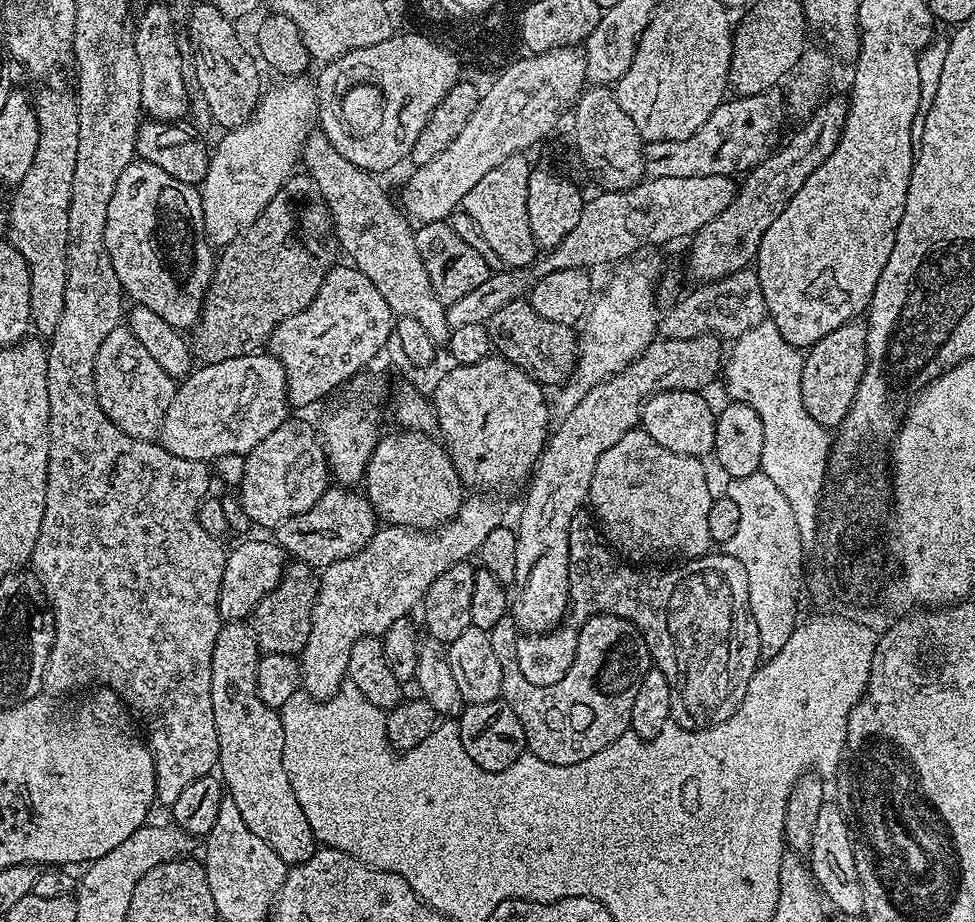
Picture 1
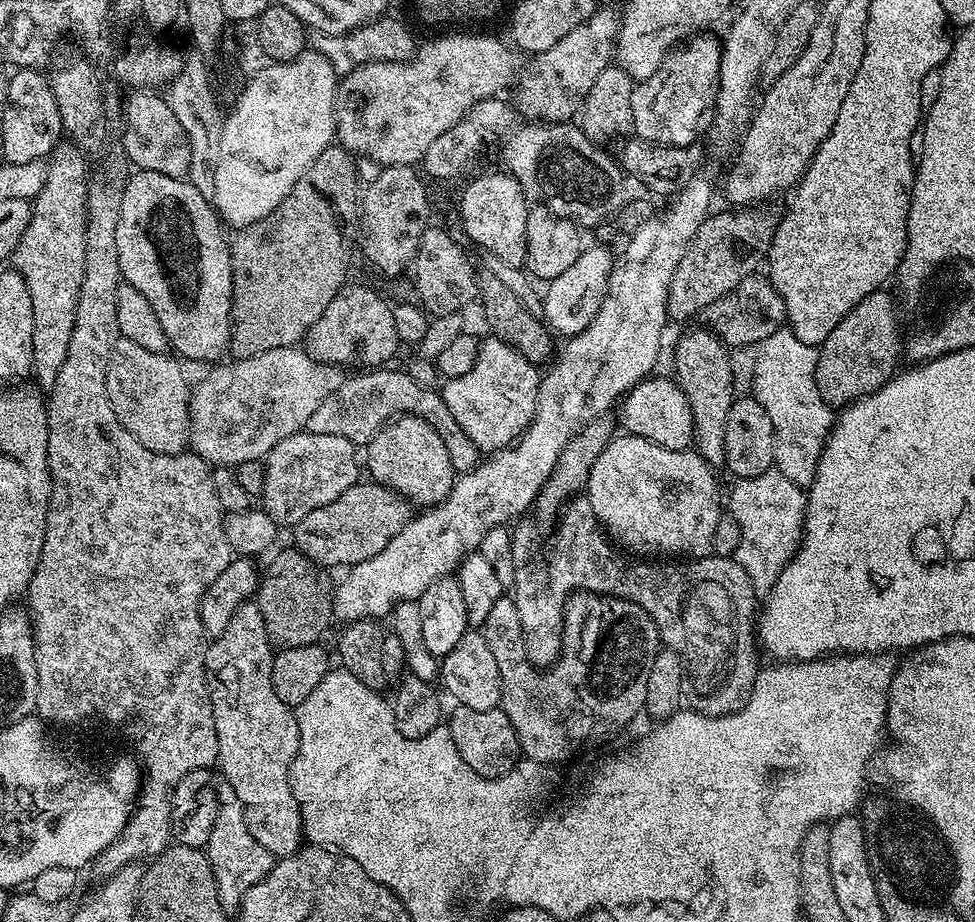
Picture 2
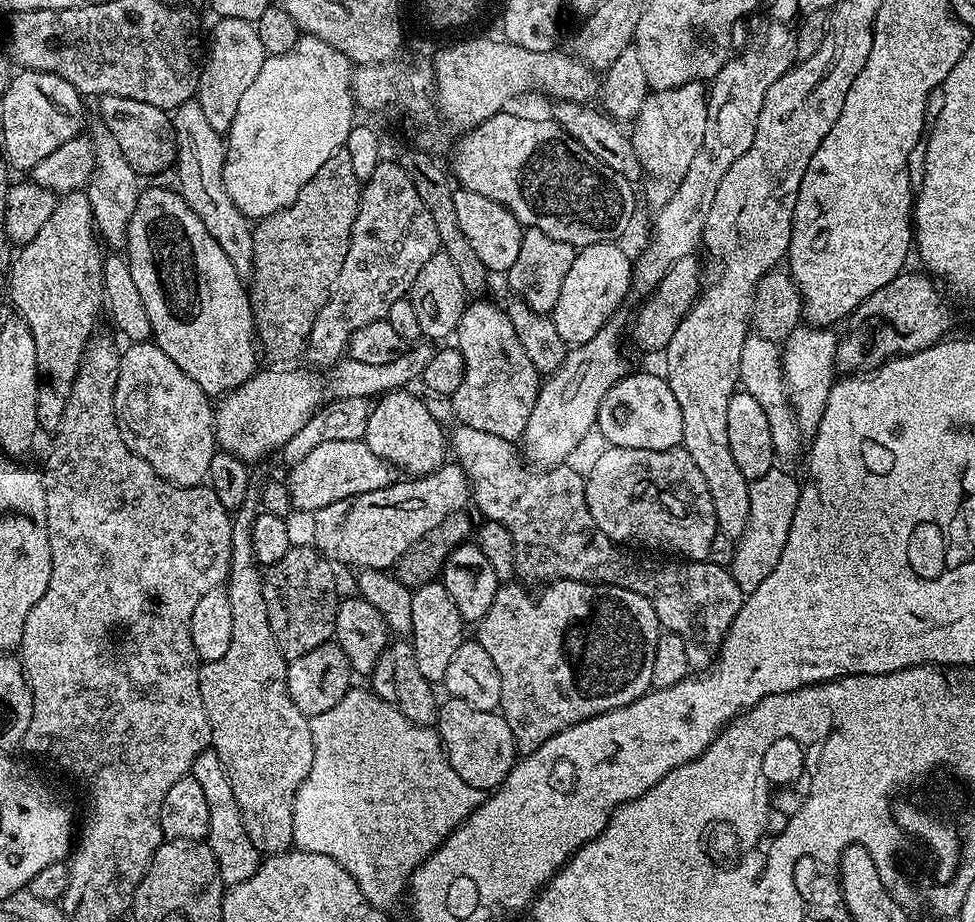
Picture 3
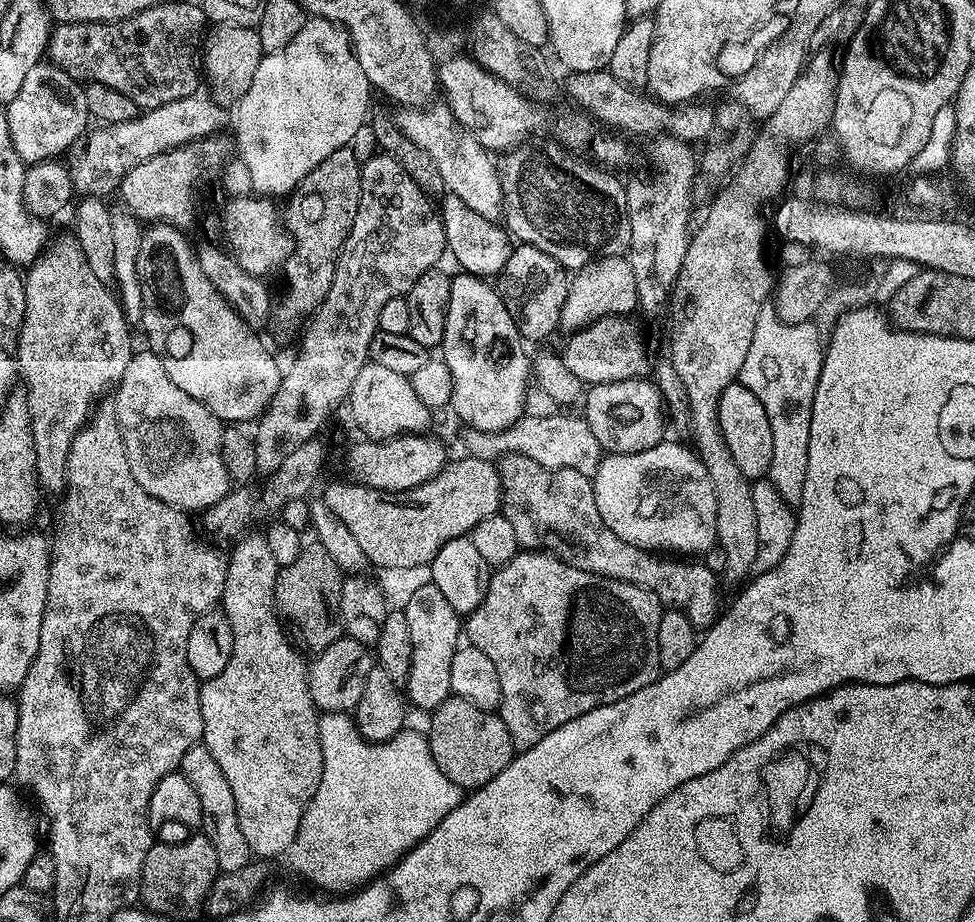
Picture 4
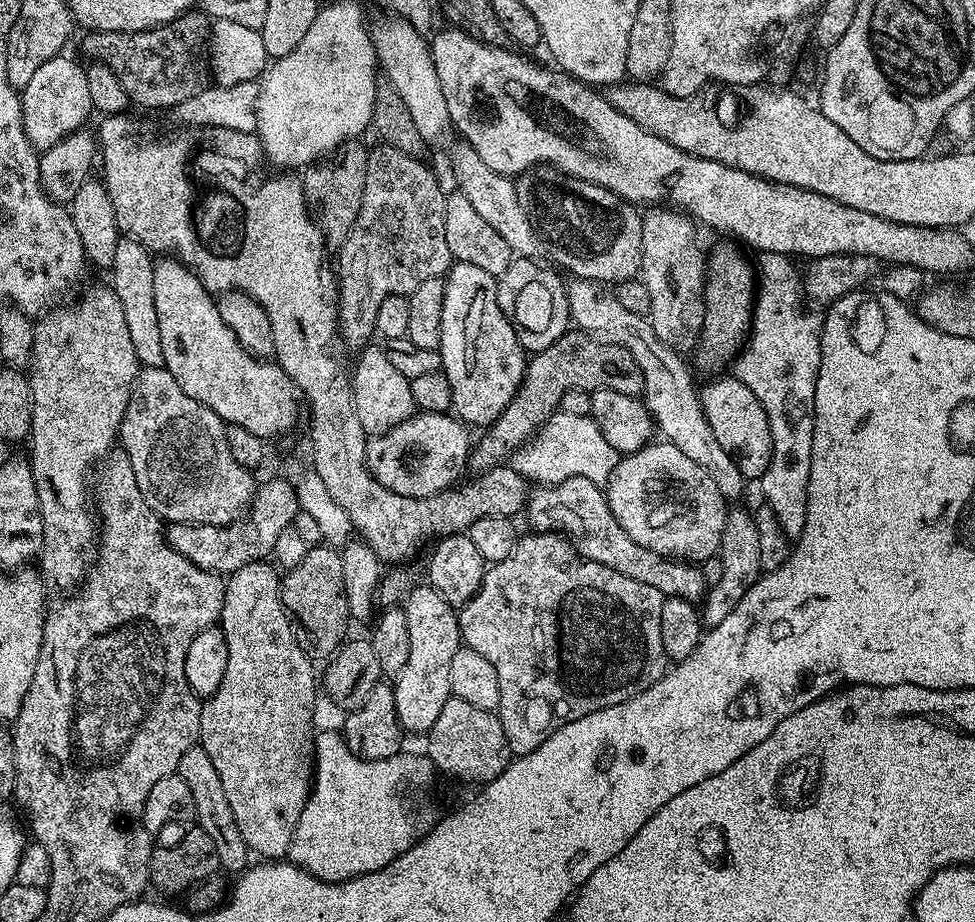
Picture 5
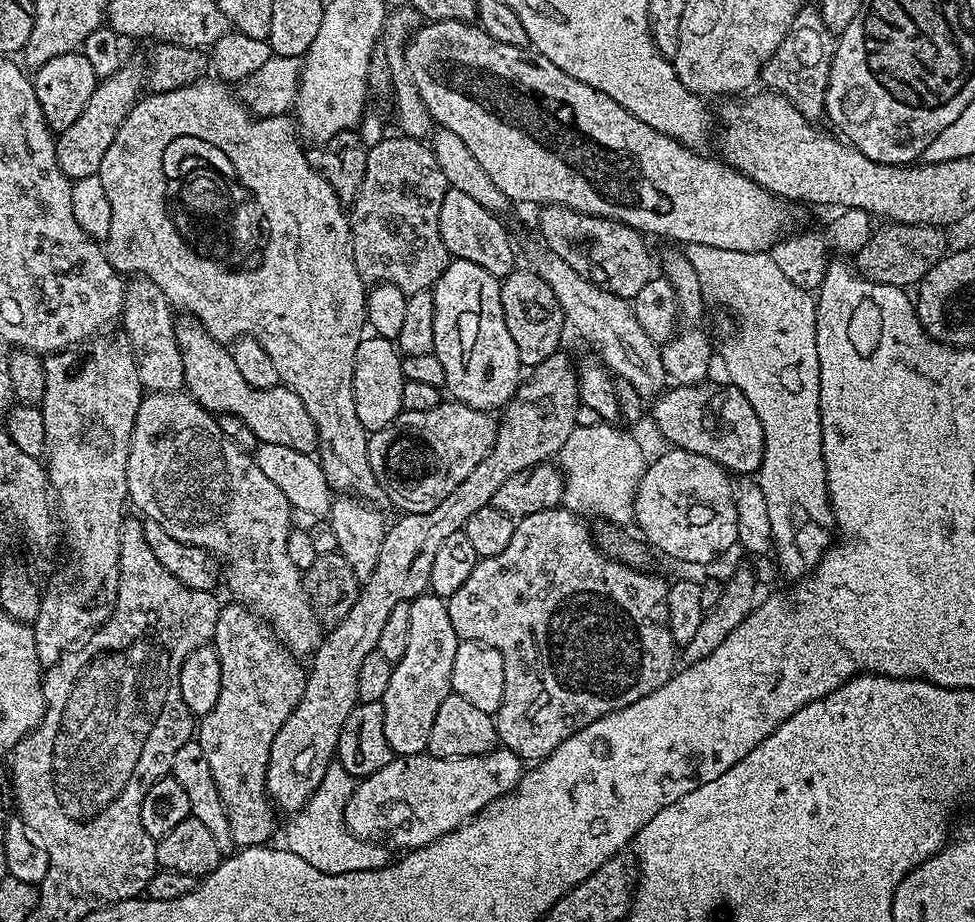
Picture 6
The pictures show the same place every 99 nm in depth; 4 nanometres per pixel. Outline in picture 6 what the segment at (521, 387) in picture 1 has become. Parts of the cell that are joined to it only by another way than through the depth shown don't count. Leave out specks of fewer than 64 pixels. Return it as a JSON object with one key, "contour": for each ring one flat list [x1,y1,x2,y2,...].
{"contour":[[453,259,431,289,434,298,434,354,442,362,446,392,453,401,471,408,500,410,512,399,522,383,522,365,518,358,518,346,506,330,506,318,502,314,500,297,501,281,491,276,474,262]]}

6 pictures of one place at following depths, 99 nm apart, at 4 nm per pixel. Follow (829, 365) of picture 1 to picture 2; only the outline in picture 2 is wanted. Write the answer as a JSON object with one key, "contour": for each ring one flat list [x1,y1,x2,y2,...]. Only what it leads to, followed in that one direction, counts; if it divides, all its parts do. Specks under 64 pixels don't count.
{"contour":[[887,291,872,292,819,345,816,382,818,394,830,405,847,406,856,400,862,400,891,380,897,371,896,359,902,356,902,328,896,317,898,304,887,296]]}

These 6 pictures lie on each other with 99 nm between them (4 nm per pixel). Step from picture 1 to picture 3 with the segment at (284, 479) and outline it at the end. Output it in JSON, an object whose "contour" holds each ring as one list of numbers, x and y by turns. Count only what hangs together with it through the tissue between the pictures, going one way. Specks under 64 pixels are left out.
{"contour":[[363,440,324,442,300,457,291,468,292,473,286,476,286,483,292,507,296,510,301,508,308,514,315,514,322,506,330,506,330,502,342,502,342,498,382,490,398,479,397,469,389,460,378,458,378,454,374,454]]}

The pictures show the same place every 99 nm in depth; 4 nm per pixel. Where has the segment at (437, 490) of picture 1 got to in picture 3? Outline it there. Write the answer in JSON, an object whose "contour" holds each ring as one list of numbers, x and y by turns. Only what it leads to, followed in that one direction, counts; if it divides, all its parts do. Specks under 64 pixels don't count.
{"contour":[[393,390,384,393,371,405,363,441,374,450,374,454,378,454,378,458,389,460,393,468,405,468,408,471,405,473,419,478,437,472,445,464,446,432,443,430,442,424,431,416,416,392]]}

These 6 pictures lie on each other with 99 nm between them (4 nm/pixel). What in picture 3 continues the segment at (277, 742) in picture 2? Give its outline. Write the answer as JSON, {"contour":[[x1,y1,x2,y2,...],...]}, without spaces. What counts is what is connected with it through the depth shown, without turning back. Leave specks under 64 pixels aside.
{"contour":[[249,502,235,509,232,516,232,571,228,573,226,581,228,613,232,619,230,646,222,658,201,663,200,693,208,711,212,731,211,747,215,748,218,758,222,758,230,786,234,786,234,798,238,798,246,834,250,834,250,842,258,846,261,854,275,854,293,847,294,798,298,786,302,786,314,762,314,742,309,717,304,716,298,706,294,706,288,693,288,661,282,650,278,650,278,642,274,642,274,634,270,630,270,618,266,618,262,572,252,549,252,527,257,515,257,505]]}

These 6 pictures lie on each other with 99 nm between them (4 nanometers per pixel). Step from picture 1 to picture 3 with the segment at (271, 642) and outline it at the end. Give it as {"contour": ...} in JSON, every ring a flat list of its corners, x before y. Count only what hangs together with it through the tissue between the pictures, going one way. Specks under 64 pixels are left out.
{"contour":[[297,543,286,550,281,560,267,565,262,572,266,618,270,618,274,642,278,642,278,650,282,650,287,661,302,658,302,654,310,654,314,646,327,644,335,637,336,615,342,599,341,593,336,593,337,569,333,561,316,547,305,544]]}

